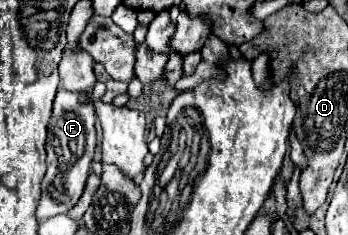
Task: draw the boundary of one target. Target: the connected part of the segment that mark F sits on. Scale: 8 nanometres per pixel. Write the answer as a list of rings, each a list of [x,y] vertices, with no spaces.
[[[59,88],[55,102],[53,102],[53,114],[49,120],[49,132],[47,132],[47,174],[41,184],[41,202],[37,208],[37,218],[53,218],[57,214],[69,212],[73,204],[77,204],[85,180],[91,170],[95,146],[97,146],[97,132],[95,132],[95,108],[93,102],[81,104],[77,100],[77,94]]]

